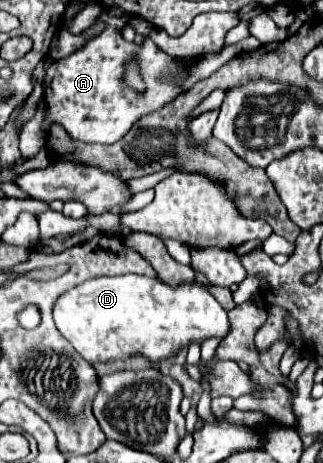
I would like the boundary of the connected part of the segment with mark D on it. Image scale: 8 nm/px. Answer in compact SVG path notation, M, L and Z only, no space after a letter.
M146 275L92 277L62 293L52 307L58 331L86 361L110 361L130 355L144 355L148 361L162 361L180 347L208 337L226 337L230 321L204 283L184 281L176 287Z

